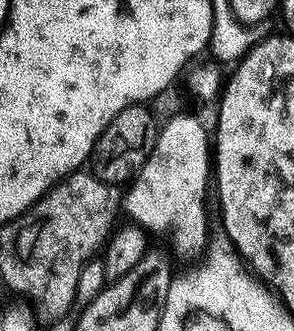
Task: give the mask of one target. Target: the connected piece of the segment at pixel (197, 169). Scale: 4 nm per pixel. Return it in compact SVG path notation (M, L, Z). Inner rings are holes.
M180 113L177 117L172 117L164 126L159 126L156 134L156 146L150 151L150 155L146 159L146 163L136 172L130 184L127 186L126 192L122 197L122 209L126 214L127 220L135 223L139 228L147 231L149 234L165 233L168 236L168 241L172 244L172 249L180 257L196 257L204 249L204 244L208 241L208 193L210 197L210 133L204 130L204 125L196 117L191 117L188 113Z

